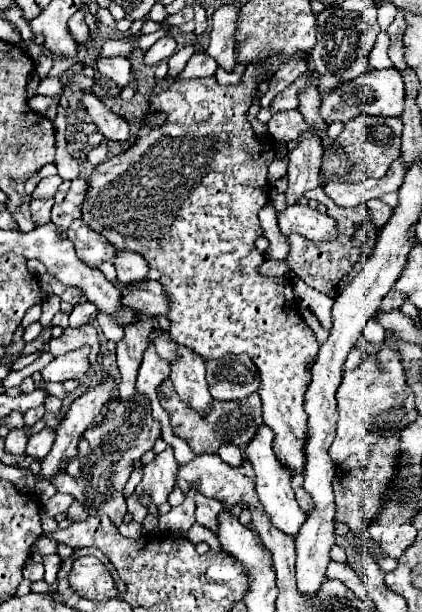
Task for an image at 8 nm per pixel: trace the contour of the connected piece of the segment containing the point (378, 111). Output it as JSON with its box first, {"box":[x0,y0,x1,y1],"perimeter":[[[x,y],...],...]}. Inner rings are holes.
{"box":[320,68,404,124],"perimeter":[[[384,68],[384,70],[372,70],[366,72],[366,76],[358,76],[354,80],[348,80],[348,84],[342,84],[334,88],[330,94],[322,94],[322,106],[320,116],[326,124],[332,122],[348,122],[360,114],[372,114],[372,116],[400,116],[404,108],[404,84],[402,74],[396,68]]]}

